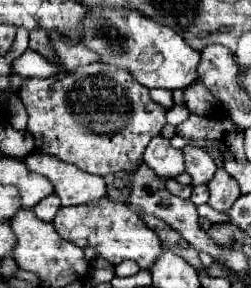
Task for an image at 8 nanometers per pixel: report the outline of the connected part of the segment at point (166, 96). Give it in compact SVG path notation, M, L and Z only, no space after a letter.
M150 90L150 98L158 104L162 104L164 108L172 108L174 100L172 100L172 92L170 90Z

